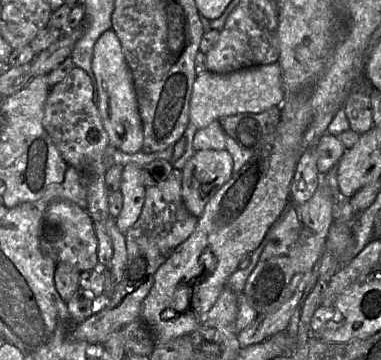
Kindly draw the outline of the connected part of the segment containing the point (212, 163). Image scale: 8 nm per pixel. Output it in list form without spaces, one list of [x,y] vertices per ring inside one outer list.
[[[225,149],[196,151],[181,170],[181,195],[187,210],[199,218],[205,205],[232,175],[233,159]]]

